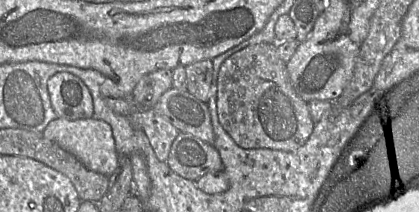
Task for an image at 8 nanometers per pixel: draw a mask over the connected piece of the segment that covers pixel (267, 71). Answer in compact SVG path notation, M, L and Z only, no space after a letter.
M277 43L250 45L229 56L218 73L216 102L221 126L244 149L293 152L313 131L308 103L294 90L287 63L278 54Z

